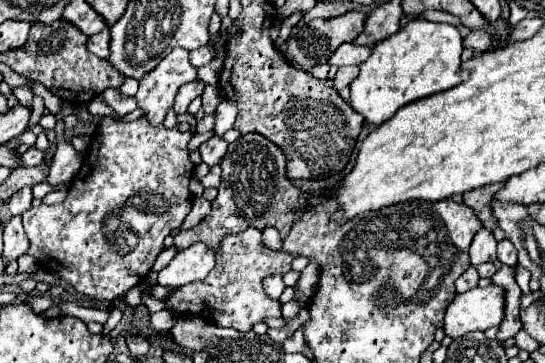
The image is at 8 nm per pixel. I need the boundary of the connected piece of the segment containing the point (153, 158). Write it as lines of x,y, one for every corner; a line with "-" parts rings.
102,118
84,154
84,164
70,182
66,200
54,206
40,204
22,214
22,224
30,240
26,254
36,258
44,270
58,272
78,292
102,302
110,302
142,282
164,250
164,238
184,222
192,208
192,194
188,190
194,172
194,164
188,158
190,138
192,132
180,132
178,126
152,126
144,118
132,122

